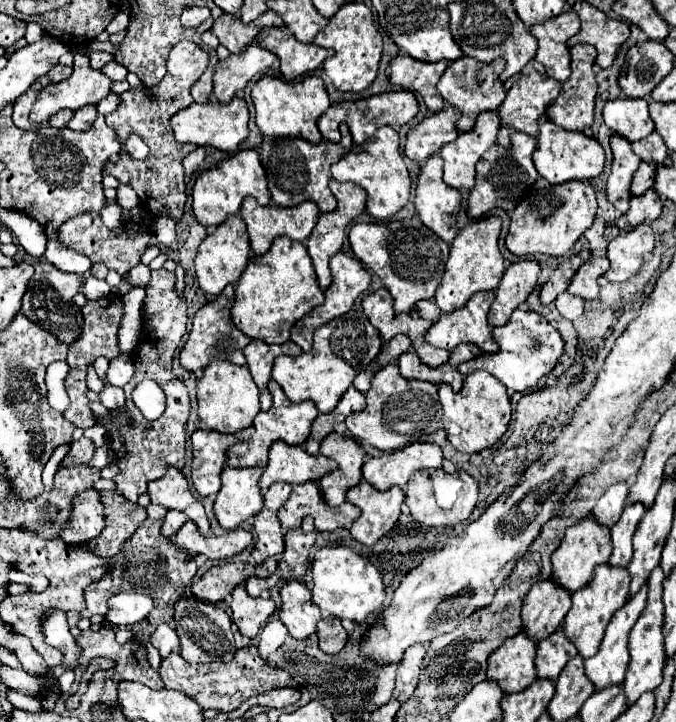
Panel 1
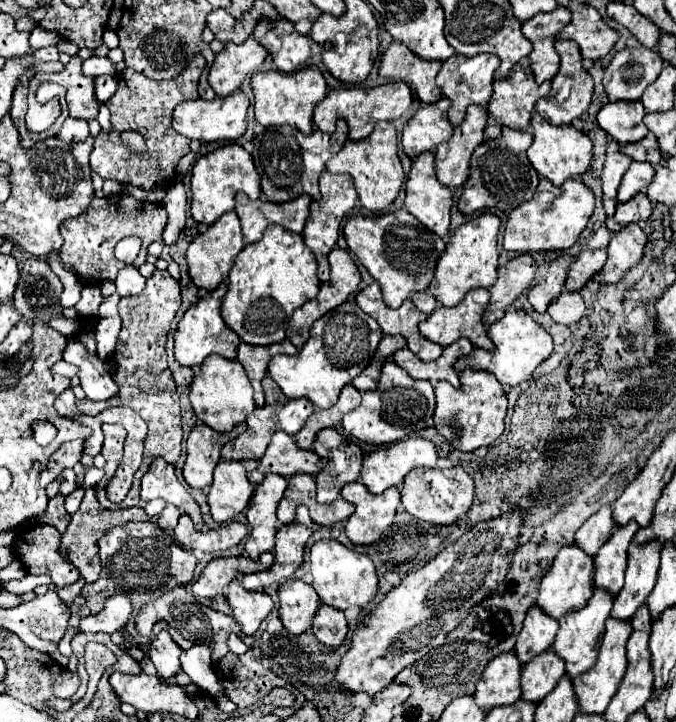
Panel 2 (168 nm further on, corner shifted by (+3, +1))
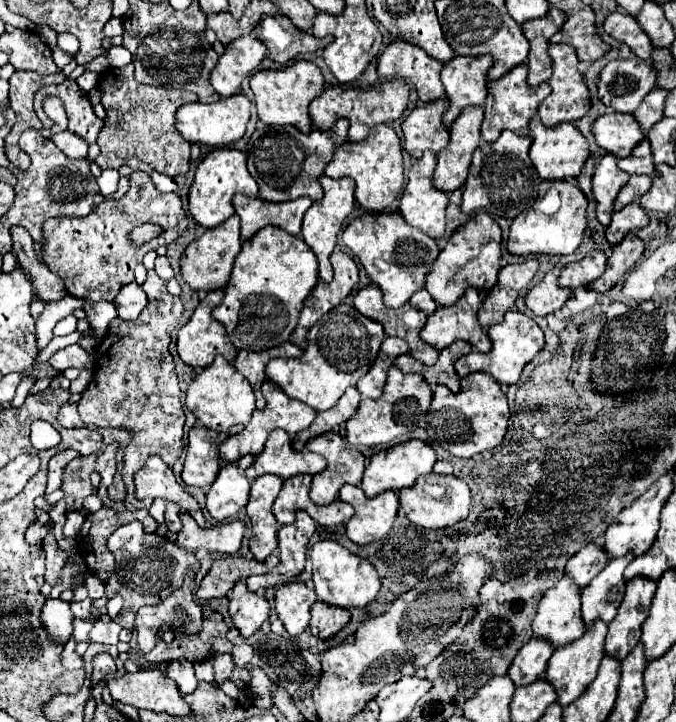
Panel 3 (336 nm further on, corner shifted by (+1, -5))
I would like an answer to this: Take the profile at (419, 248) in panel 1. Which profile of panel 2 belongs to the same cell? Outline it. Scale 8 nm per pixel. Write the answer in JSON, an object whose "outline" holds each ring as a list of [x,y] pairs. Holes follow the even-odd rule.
{"outline":[[[405,209],[383,215],[351,215],[343,227],[343,235],[357,261],[381,285],[383,301],[391,309],[397,309],[413,293],[425,291],[429,287],[435,265],[445,249],[443,239],[431,233]]]}

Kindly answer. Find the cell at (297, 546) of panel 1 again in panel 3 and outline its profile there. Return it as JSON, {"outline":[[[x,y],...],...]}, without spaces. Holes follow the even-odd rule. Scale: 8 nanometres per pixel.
{"outline":[[[297,511],[297,521],[293,525],[283,525],[279,529],[279,573],[283,581],[295,579],[303,571],[307,543],[315,530],[315,521],[305,511]]]}

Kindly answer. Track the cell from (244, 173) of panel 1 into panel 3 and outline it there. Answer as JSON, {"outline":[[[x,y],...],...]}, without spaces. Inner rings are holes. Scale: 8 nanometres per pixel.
{"outline":[[[211,149],[195,171],[195,179],[189,189],[189,213],[201,227],[213,229],[235,213],[231,205],[231,199],[235,193],[243,193],[247,197],[259,195],[259,187],[247,171],[245,153],[237,149]]]}

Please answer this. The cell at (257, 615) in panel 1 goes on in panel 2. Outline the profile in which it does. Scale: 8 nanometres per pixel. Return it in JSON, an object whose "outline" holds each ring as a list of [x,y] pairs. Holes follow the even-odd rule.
{"outline":[[[237,579],[227,587],[227,601],[233,609],[235,621],[241,623],[245,635],[253,635],[273,609],[273,599],[267,593],[247,591]]]}

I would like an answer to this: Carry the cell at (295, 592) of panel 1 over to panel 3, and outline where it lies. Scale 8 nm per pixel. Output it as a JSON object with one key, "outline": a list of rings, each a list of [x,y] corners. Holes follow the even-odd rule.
{"outline":[[[301,581],[285,583],[275,591],[277,617],[283,621],[291,637],[301,635],[309,627],[309,619],[311,619],[309,609],[315,601],[317,601],[315,591]]]}

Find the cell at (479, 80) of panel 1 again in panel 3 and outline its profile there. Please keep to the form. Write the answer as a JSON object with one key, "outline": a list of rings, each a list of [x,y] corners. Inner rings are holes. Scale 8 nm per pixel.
{"outline":[[[489,55],[481,57],[453,57],[443,65],[441,81],[449,97],[449,109],[443,115],[447,127],[469,105],[483,105],[487,95],[487,71],[493,65]]]}

